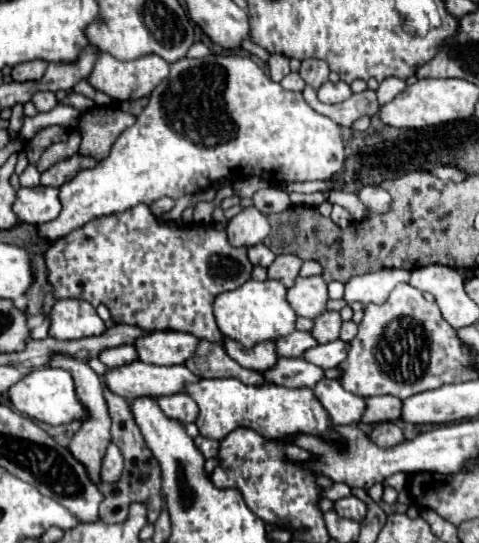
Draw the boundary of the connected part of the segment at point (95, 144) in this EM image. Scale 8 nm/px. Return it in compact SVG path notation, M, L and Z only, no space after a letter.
M96 106L94 112L82 112L78 130L82 134L80 154L94 156L96 160L102 160L110 154L110 148L114 140L134 124L134 116L128 112L122 112L120 108L102 108Z

